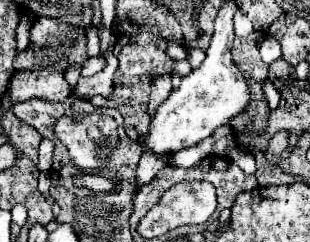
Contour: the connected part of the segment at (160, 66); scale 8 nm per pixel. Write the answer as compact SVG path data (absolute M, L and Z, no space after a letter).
M140 32L132 36L120 36L114 46L114 56L122 66L114 72L114 94L112 98L90 98L90 102L98 108L116 108L126 122L126 132L130 140L140 138L140 134L148 132L148 96L150 96L150 82L158 74L166 74L172 70L172 58L166 54L168 40L160 38L152 32Z

